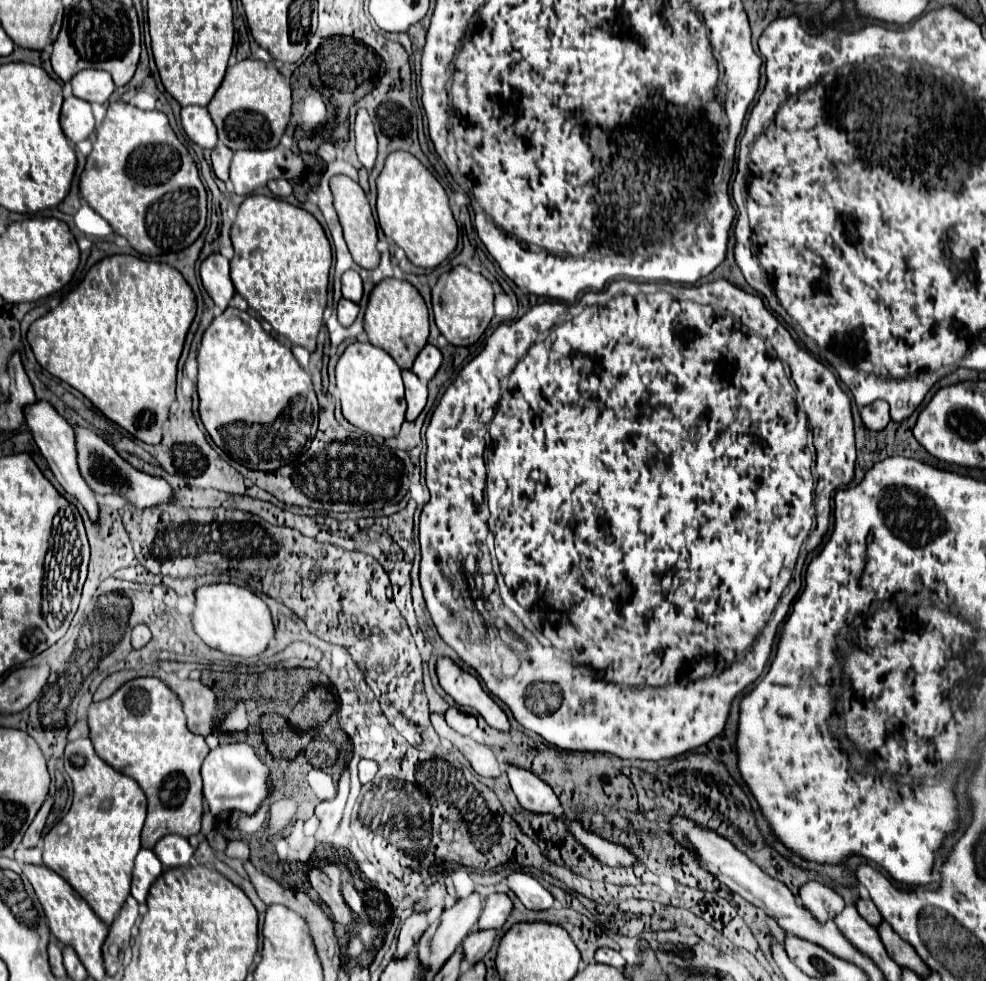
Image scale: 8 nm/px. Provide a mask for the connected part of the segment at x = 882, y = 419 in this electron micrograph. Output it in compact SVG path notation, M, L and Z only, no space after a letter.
M875 400L873 404L861 408L863 424L869 430L883 430L889 424L889 404L885 400Z

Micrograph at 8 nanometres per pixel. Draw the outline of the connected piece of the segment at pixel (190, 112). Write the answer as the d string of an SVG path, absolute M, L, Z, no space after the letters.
M187 106L181 110L181 124L189 140L201 148L215 148L217 130L215 124L203 106Z

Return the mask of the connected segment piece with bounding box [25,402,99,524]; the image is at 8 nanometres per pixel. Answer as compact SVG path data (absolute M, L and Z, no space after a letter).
M35 402L31 406L25 408L25 418L27 418L27 426L31 428L33 432L33 438L43 454L43 458L47 460L51 472L55 474L57 482L77 500L83 504L83 508L87 510L89 518L93 524L97 524L99 520L99 506L97 506L97 500L95 500L95 494L93 490L87 486L87 482L83 480L81 472L79 472L79 464L77 464L77 448L75 448L75 432L71 428L71 424L59 416L53 406L49 402Z

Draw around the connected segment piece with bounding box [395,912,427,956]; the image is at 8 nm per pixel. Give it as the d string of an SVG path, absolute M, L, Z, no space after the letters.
M425 912L413 914L411 918L407 918L399 932L395 956L407 956L407 952L413 952L425 930L427 930L427 914Z

